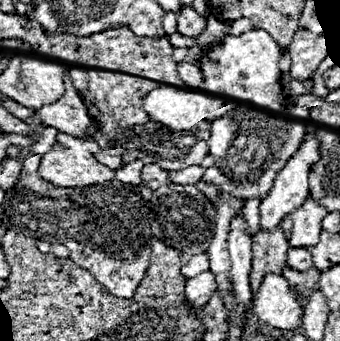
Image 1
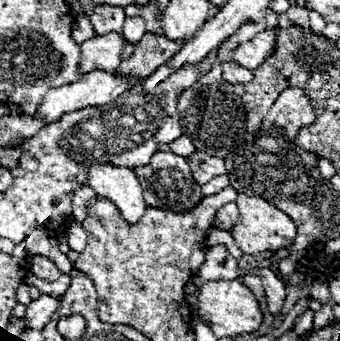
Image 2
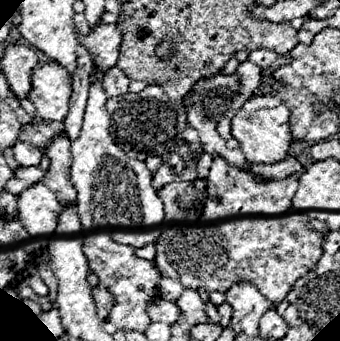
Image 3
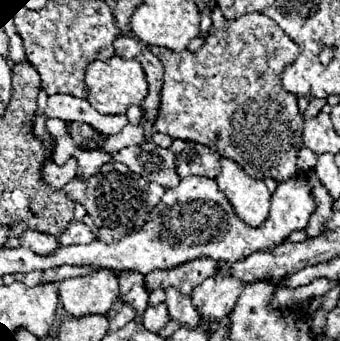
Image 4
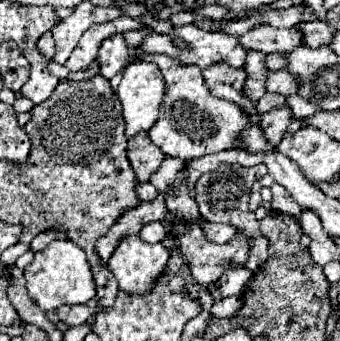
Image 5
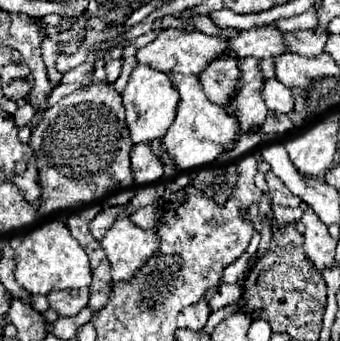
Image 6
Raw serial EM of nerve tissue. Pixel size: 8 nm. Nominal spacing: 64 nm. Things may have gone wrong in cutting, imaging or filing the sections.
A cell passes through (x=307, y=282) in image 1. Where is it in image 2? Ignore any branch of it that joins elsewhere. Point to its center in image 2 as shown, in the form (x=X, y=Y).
(x=153, y=17)

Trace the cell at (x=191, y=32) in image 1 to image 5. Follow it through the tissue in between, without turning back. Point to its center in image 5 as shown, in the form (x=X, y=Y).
(x=15, y=68)

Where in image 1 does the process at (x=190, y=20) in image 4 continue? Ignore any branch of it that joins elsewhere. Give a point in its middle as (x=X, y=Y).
(x=35, y=79)

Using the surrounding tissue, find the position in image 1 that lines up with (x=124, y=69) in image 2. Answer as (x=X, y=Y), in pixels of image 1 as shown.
(x=281, y=215)

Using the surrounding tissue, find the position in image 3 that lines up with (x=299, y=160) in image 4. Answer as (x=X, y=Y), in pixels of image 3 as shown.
(x=166, y=286)

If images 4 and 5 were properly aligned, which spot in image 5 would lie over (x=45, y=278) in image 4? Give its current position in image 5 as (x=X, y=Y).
(x=334, y=191)

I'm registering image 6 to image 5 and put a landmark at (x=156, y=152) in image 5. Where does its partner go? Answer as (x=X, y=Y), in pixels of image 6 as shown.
(x=161, y=165)

